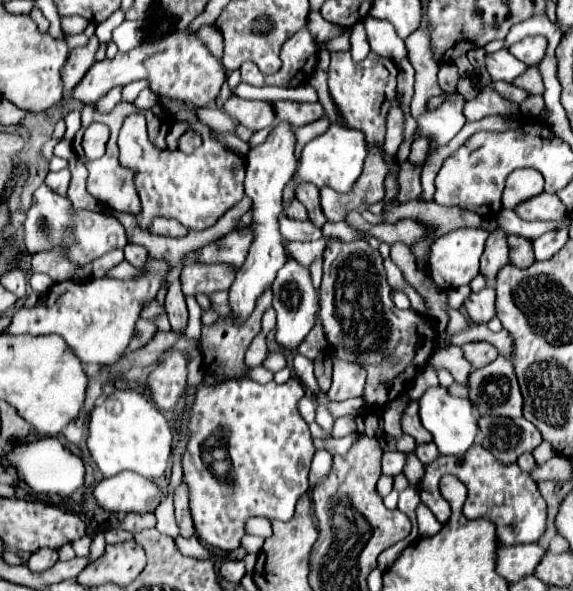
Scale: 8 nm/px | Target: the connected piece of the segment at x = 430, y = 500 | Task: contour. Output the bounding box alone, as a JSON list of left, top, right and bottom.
[418,444,546,546]

